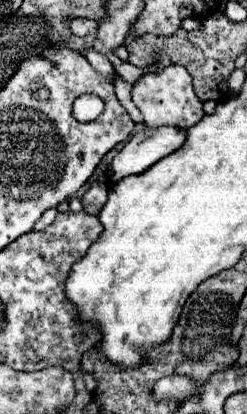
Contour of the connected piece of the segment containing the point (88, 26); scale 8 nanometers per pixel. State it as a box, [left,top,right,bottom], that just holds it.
[70,19,98,37]

